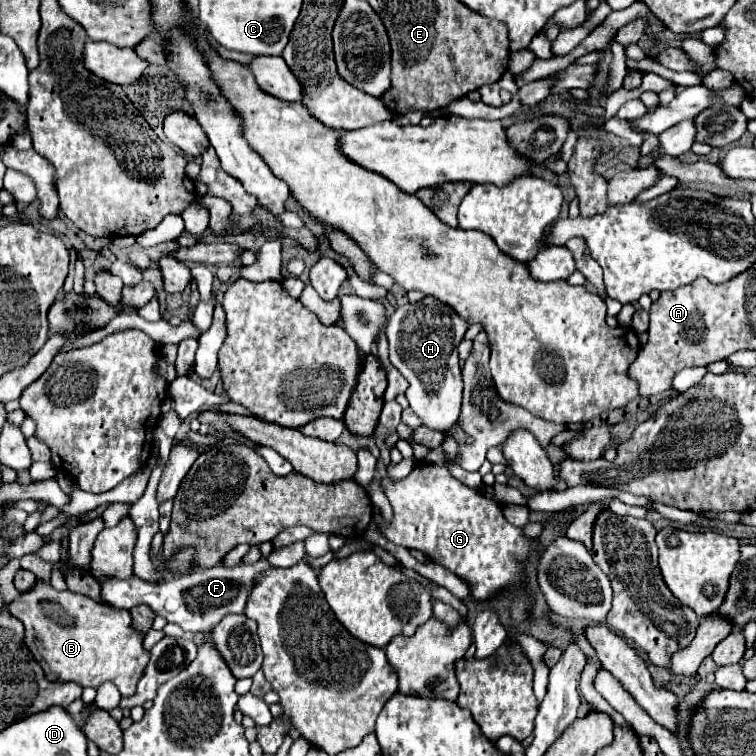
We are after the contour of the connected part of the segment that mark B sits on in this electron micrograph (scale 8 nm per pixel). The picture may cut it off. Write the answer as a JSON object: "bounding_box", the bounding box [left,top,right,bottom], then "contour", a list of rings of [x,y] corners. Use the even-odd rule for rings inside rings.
{"bounding_box":[9,582,149,696],"contour":[[[43,582],[21,594],[9,604],[9,610],[25,624],[25,644],[41,664],[47,680],[77,682],[83,688],[99,688],[103,682],[113,682],[121,696],[135,694],[137,680],[141,680],[149,662],[149,652],[143,648],[145,634],[133,628],[127,610],[89,600],[69,590],[57,592]]]}

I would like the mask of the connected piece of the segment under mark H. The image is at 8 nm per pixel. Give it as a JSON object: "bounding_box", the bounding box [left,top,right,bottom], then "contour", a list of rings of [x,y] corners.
{"bounding_box":[387,296,469,432],"contour":[[[425,296],[415,304],[399,306],[387,322],[389,362],[407,378],[407,400],[411,410],[423,418],[425,426],[449,432],[461,414],[461,366],[457,346],[463,340],[469,324],[453,308],[433,296]]]}

